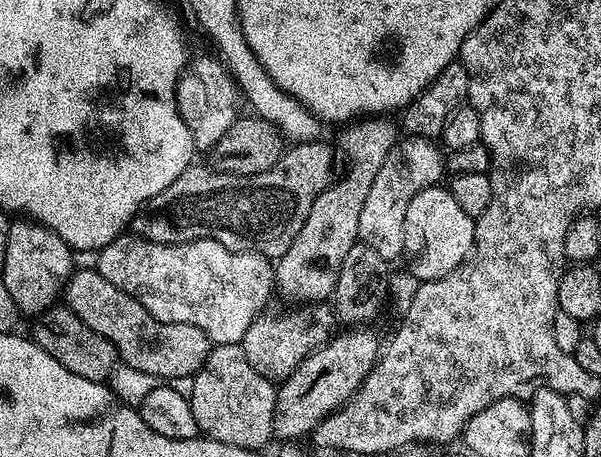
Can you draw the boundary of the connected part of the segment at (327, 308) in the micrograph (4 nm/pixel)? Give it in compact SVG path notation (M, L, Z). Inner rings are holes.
M300 304L292 309L290 314L282 318L267 318L261 316L246 328L246 336L240 341L239 346L246 352L246 360L254 367L258 376L266 376L273 384L289 378L315 350L321 350L334 336L338 326L338 319L333 307L328 304Z

